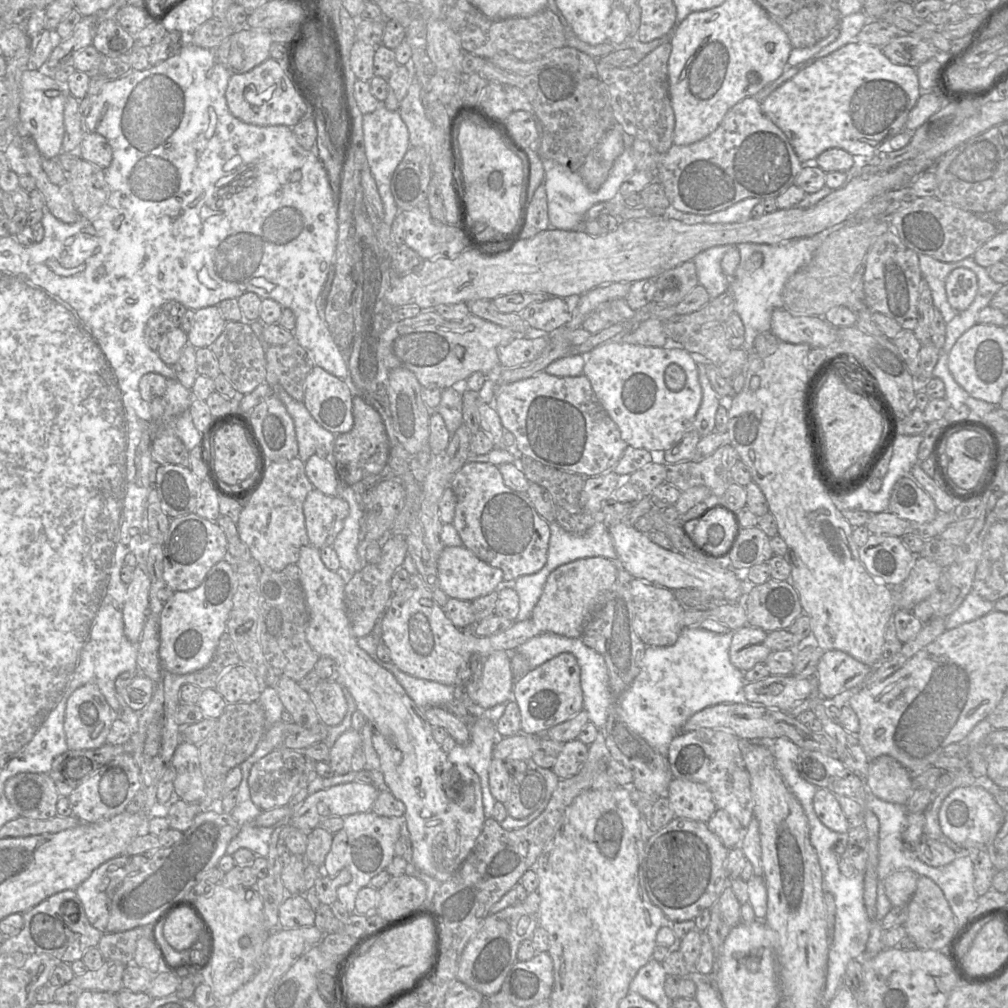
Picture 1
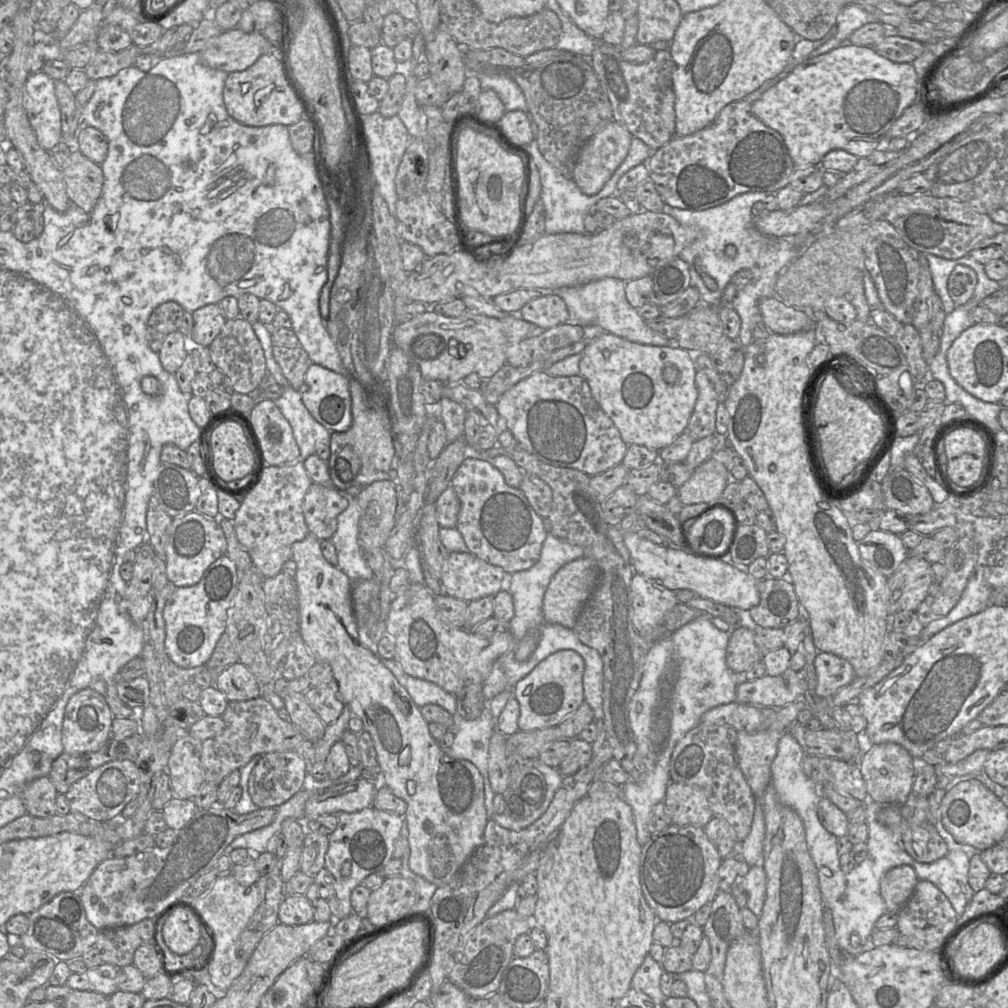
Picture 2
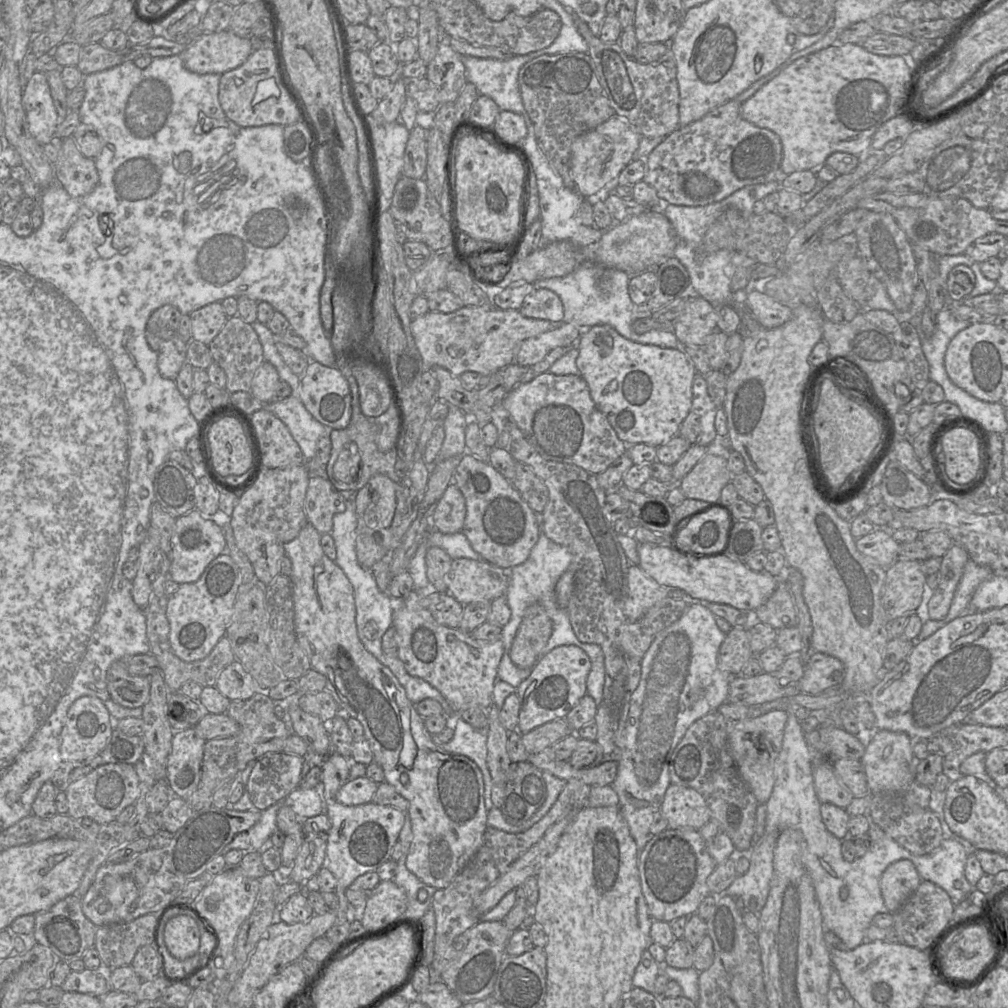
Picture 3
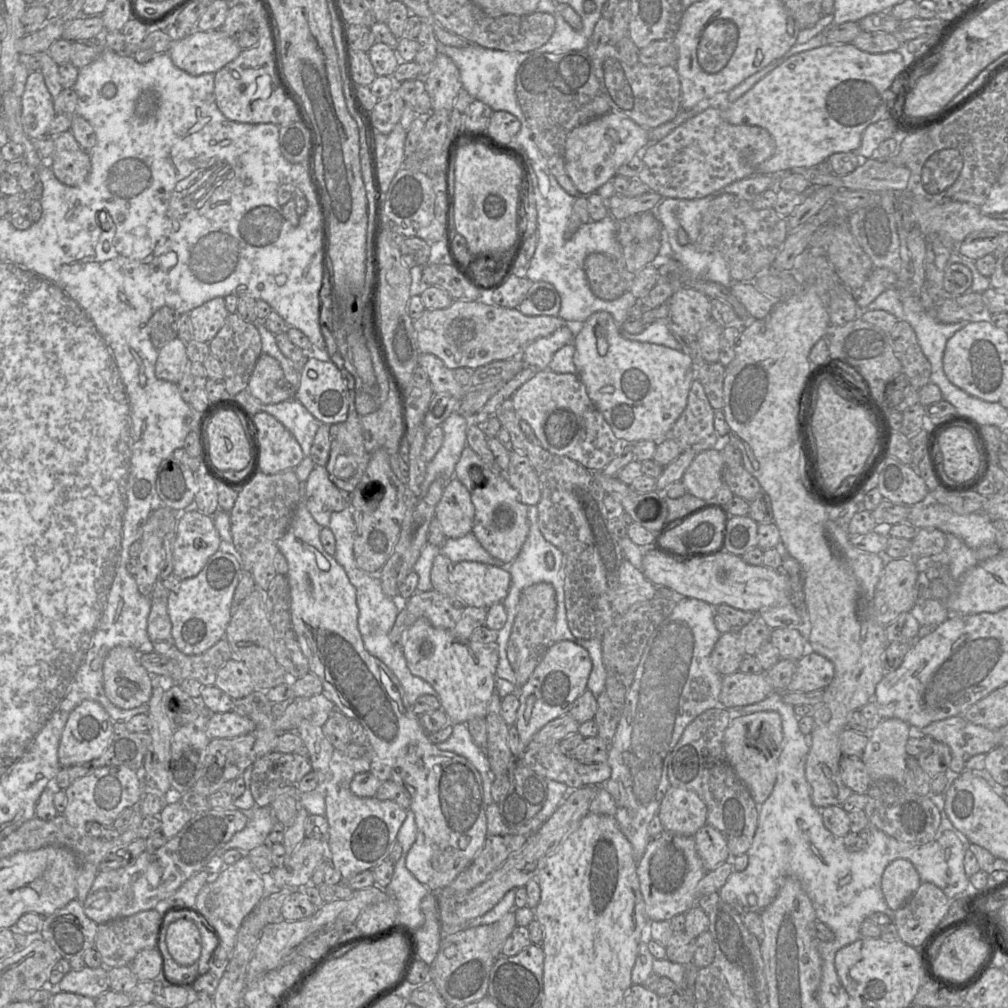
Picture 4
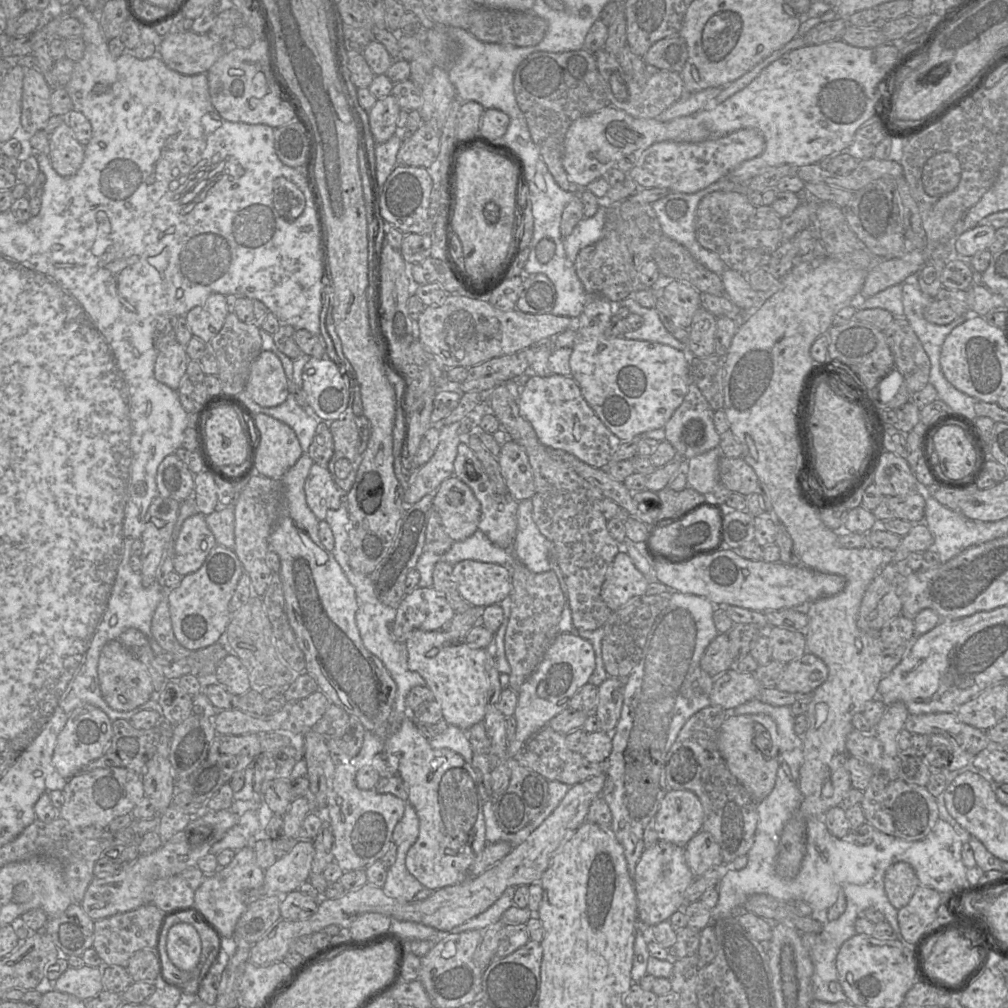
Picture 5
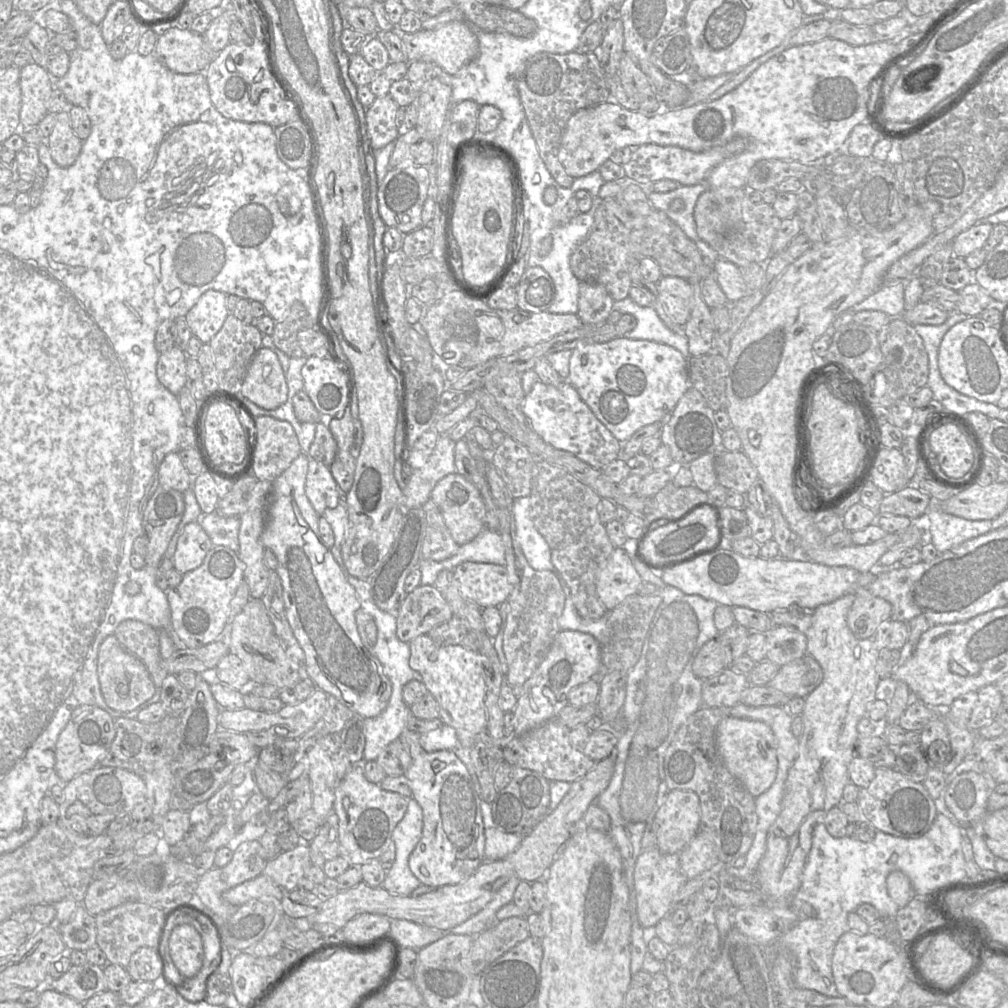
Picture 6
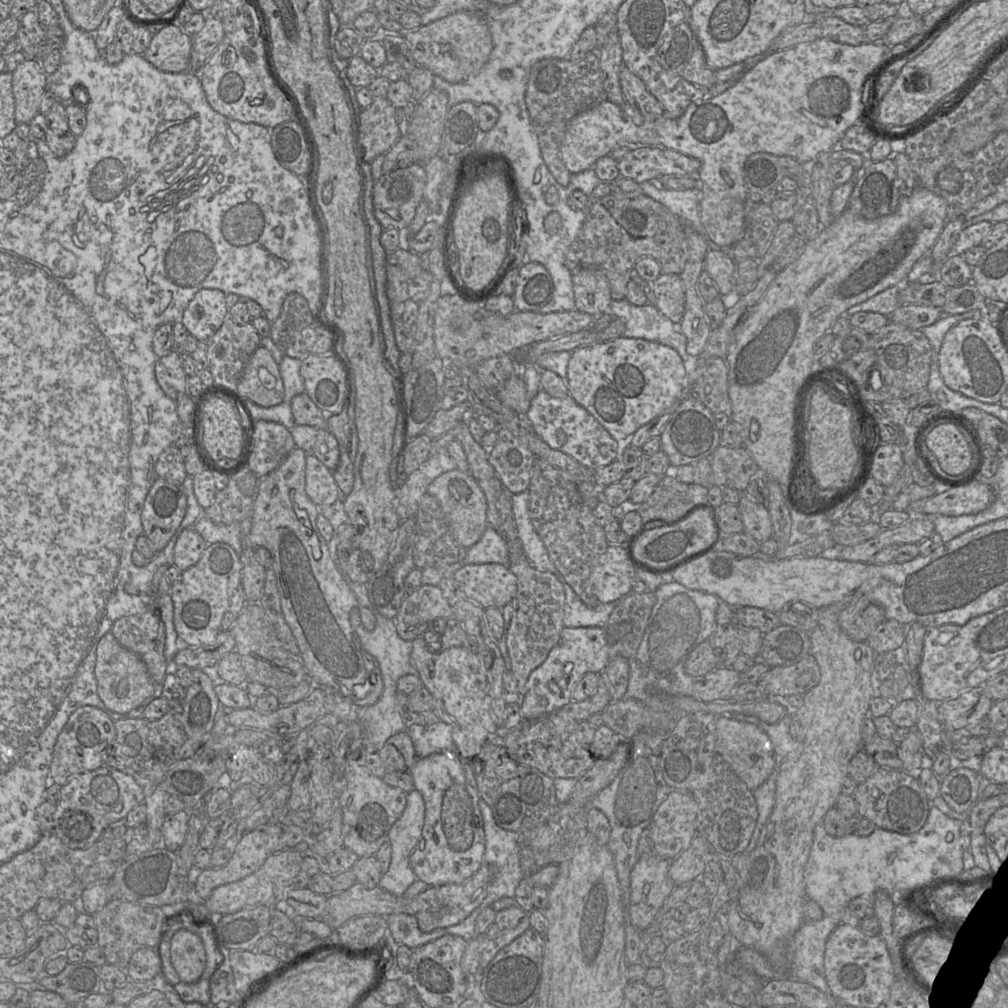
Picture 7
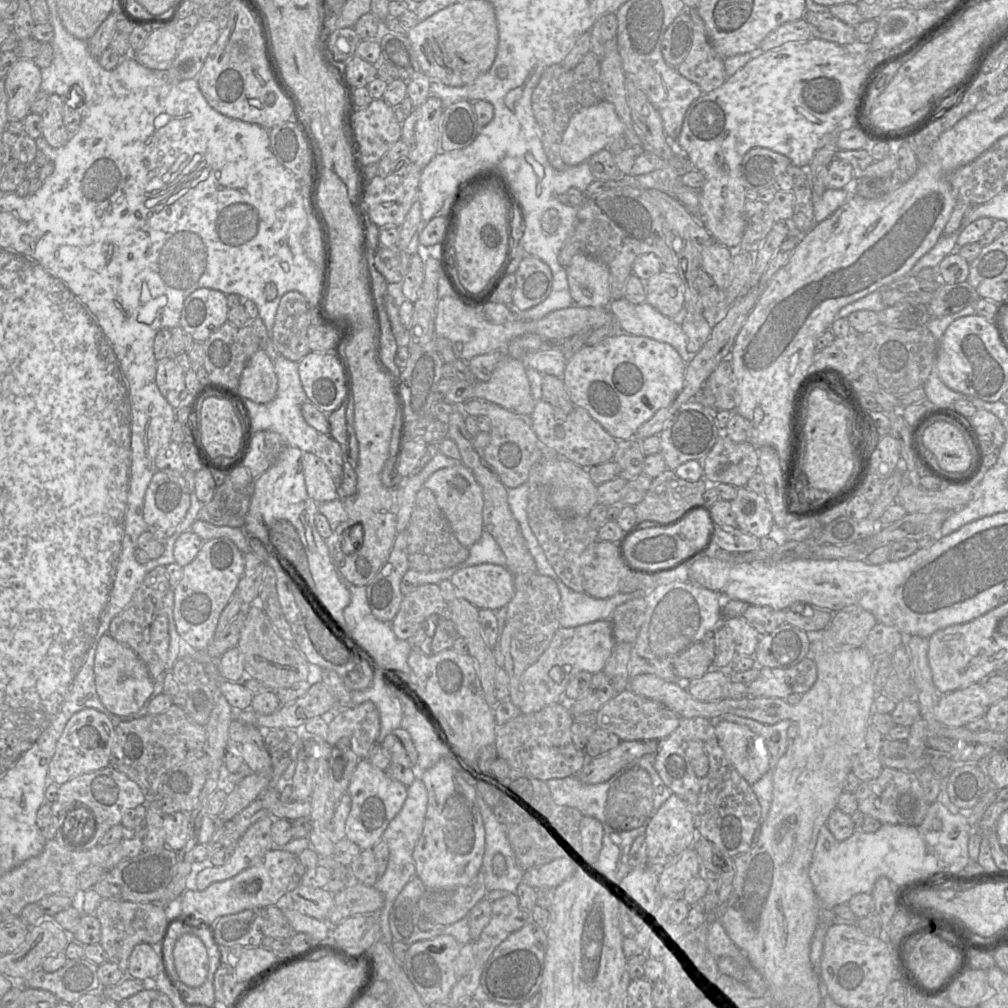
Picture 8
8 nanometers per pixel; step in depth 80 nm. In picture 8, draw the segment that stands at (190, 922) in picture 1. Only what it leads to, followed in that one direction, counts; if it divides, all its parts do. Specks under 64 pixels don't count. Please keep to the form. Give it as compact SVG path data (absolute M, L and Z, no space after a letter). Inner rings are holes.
M183 934L173 948L173 961L179 980L188 987L201 986L208 975L209 960L203 942L193 934Z

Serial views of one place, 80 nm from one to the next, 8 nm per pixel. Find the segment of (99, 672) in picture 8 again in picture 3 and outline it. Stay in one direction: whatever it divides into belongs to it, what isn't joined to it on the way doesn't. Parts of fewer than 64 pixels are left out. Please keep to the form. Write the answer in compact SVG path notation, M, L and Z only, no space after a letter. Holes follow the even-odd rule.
M121 658L110 665L106 675L107 690L111 700L123 707L143 707L149 701L149 677L129 674L128 659Z

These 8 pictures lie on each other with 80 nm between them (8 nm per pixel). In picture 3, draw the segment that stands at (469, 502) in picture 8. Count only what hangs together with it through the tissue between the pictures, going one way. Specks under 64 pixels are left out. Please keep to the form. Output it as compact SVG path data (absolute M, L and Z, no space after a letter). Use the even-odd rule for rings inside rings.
M451 482L435 508L432 528L445 534L462 532L465 517L465 498L460 489Z

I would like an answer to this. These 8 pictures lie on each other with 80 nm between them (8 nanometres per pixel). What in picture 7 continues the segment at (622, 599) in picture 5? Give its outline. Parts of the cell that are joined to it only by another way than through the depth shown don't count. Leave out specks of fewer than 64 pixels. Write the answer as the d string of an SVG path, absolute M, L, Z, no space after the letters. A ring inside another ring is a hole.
M610 544L592 570L591 584L600 603L618 602L632 592L632 585L636 578L637 570L628 559L624 547Z

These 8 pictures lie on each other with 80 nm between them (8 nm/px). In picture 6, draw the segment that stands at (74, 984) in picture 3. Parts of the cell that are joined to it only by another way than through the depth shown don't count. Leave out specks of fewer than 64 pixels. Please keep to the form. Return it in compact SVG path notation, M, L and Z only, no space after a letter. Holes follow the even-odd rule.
M87 962L82 965L71 965L61 977L53 979L51 987L52 990L65 994L80 1003L107 990L103 967Z

